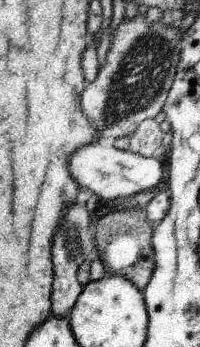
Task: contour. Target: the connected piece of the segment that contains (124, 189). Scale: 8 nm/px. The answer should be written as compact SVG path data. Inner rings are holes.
M98 141L85 145L73 154L73 178L88 194L95 193L103 200L117 200L121 196L131 196L142 190L152 189L163 182L166 164L153 157L145 157L122 151L113 147L104 147Z

